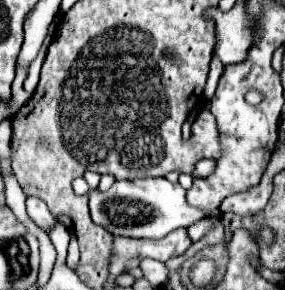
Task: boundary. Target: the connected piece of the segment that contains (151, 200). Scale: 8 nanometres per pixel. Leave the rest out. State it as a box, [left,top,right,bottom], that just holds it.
[90,178,206,238]

